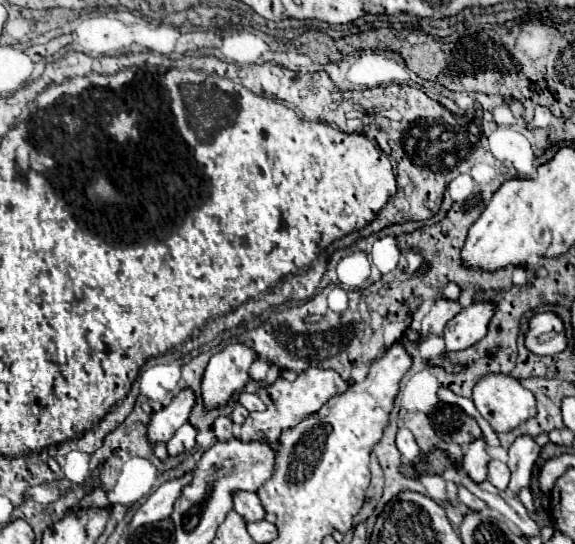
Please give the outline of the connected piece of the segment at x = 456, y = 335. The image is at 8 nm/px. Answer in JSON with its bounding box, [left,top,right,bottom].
[444,302,498,352]

